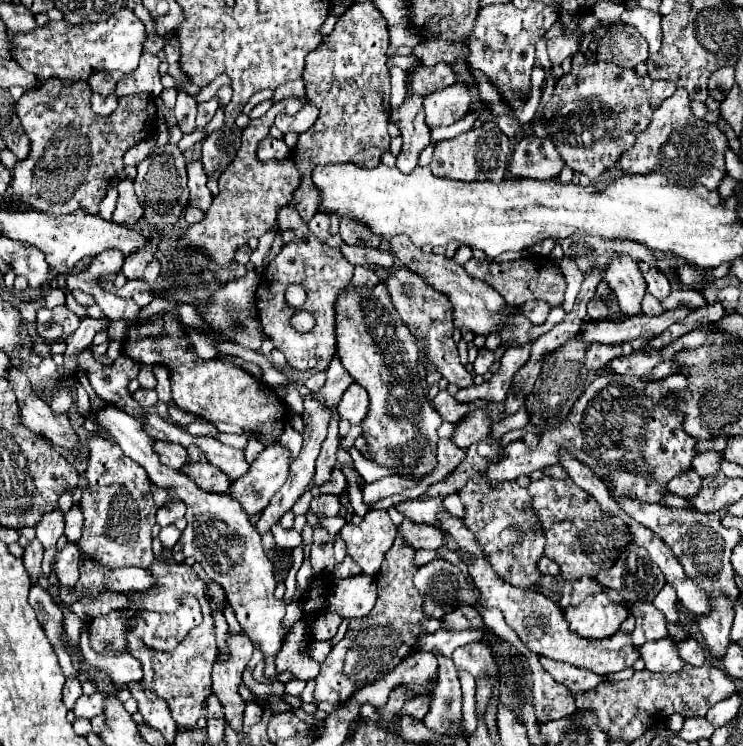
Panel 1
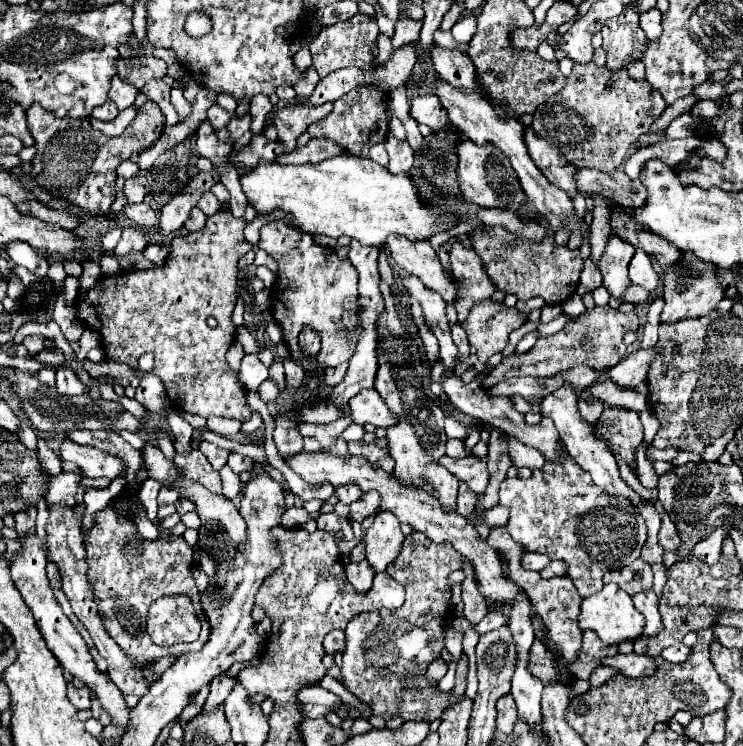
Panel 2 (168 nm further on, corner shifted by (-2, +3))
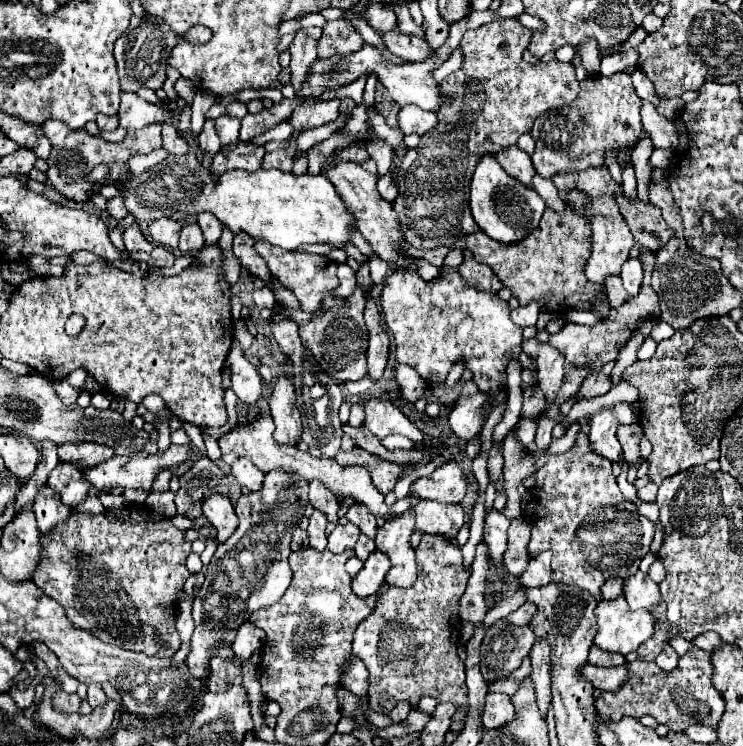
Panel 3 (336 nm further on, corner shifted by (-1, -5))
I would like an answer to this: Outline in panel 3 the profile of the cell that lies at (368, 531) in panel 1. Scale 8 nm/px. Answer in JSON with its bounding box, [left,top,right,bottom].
[376,510,416,588]

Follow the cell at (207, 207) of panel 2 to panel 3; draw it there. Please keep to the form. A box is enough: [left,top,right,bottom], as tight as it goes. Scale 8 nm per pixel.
[198,216,222,244]

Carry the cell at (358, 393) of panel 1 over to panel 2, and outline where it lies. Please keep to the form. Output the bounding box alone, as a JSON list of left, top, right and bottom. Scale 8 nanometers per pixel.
[349,388,395,426]

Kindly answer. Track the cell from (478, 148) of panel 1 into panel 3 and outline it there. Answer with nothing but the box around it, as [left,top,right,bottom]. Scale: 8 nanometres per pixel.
[470,156,546,244]

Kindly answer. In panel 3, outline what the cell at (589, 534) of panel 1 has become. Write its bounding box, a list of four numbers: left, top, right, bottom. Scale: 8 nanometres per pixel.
[528,432,654,600]

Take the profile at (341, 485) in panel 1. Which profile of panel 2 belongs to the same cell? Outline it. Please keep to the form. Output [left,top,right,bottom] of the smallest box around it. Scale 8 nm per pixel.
[335,484,361,504]

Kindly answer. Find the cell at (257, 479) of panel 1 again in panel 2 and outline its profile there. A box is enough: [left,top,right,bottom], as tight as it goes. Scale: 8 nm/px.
[273,416,303,462]

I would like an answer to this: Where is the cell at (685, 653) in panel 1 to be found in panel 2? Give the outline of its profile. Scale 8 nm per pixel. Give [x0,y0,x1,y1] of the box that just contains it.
[661,642,691,662]

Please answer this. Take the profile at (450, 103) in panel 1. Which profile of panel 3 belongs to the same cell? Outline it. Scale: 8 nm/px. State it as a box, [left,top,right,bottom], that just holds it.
[398,106,438,134]

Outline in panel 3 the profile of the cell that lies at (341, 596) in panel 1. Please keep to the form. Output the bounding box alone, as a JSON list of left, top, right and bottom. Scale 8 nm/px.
[352,550,390,598]

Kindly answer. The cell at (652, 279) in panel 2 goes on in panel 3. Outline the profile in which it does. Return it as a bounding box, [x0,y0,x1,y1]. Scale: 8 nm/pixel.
[620,258,642,296]

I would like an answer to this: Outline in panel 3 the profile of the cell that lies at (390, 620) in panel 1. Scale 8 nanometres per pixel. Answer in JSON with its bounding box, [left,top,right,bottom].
[354,536,468,714]

